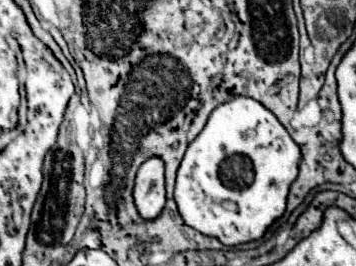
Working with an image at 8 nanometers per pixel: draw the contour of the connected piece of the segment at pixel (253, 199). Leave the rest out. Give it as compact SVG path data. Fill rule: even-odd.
M233 97L231 101L213 109L205 129L189 143L185 151L175 183L175 203L179 213L189 227L207 237L219 239L223 245L239 245L261 239L269 225L285 213L287 193L297 177L299 159L299 145L269 109L249 97Z

